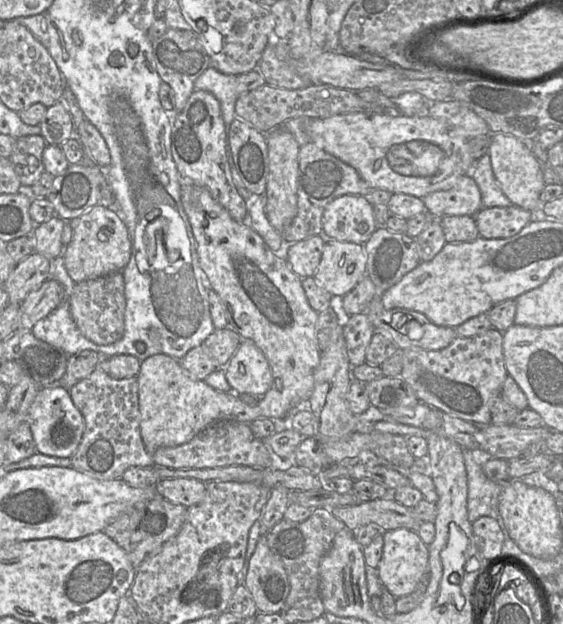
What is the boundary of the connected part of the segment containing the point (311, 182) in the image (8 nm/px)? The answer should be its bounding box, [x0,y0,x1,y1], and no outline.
[279,142,371,245]

